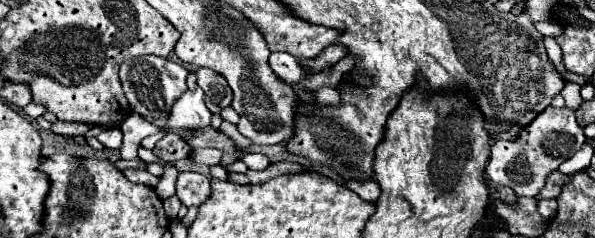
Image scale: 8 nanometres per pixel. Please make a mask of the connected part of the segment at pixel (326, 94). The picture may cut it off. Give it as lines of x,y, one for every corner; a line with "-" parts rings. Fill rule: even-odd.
320,86
316,98
318,98
320,104
338,104
340,102
338,90
336,88
330,88
330,86

